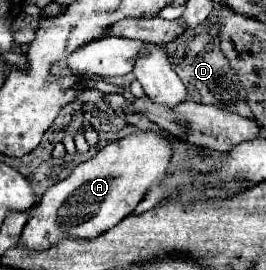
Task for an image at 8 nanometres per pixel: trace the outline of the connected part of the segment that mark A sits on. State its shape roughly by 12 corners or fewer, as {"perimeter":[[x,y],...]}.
{"perimeter":[[171,140],[105,146],[49,188],[27,250],[93,240],[163,180]]}

